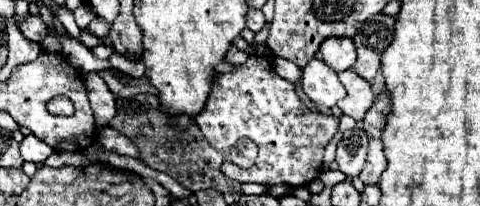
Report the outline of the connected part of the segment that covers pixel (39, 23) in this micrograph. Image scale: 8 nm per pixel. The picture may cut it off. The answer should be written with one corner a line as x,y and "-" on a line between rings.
27,16
19,24
19,30
31,42
41,42
47,36
47,26
45,26
45,22
39,16

